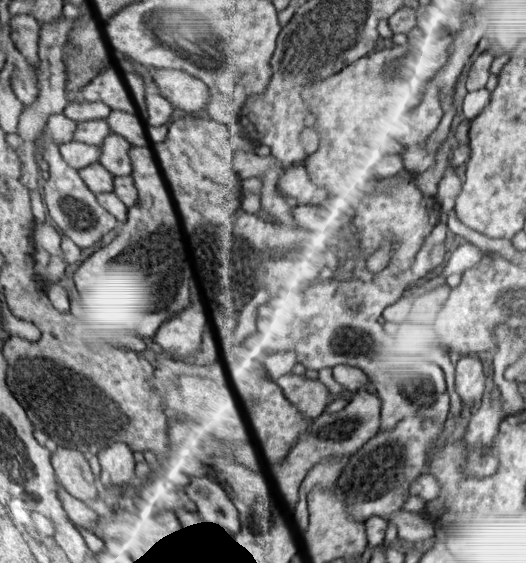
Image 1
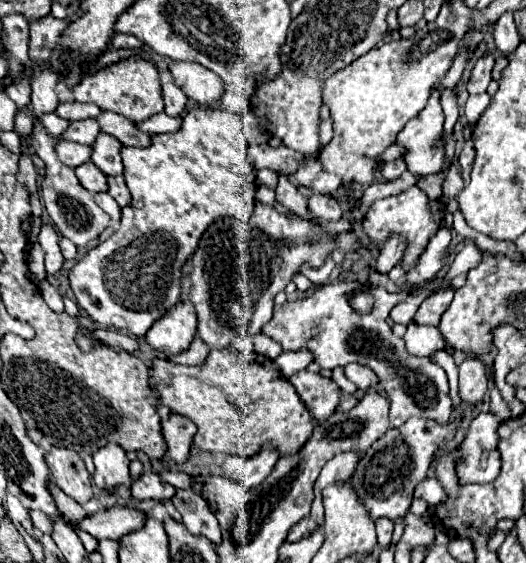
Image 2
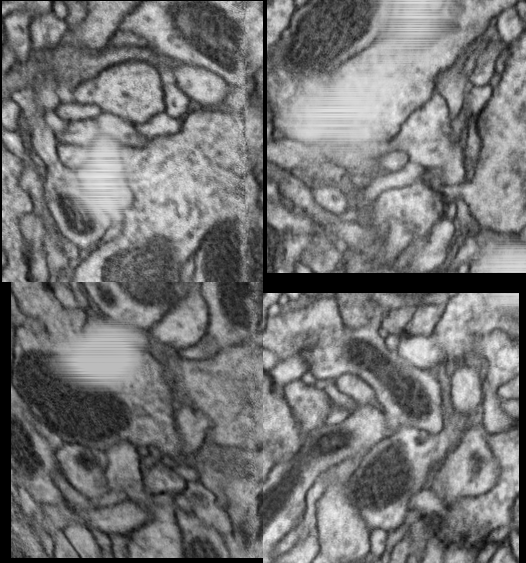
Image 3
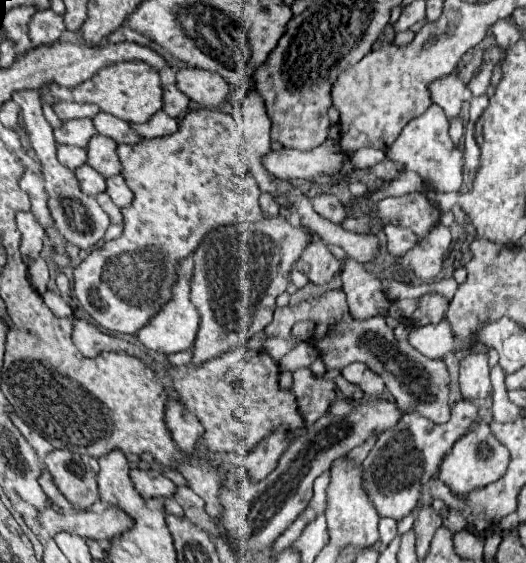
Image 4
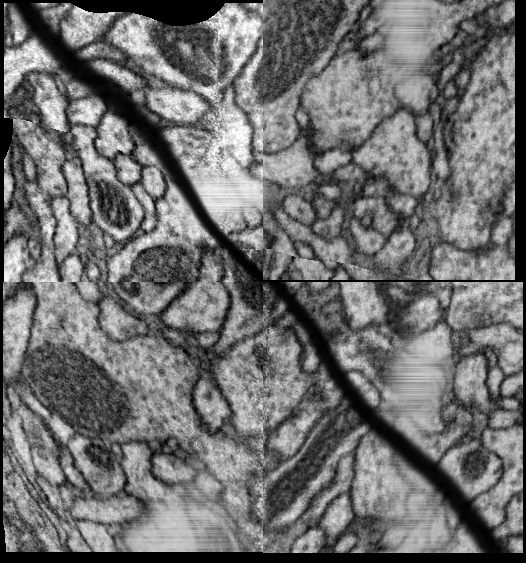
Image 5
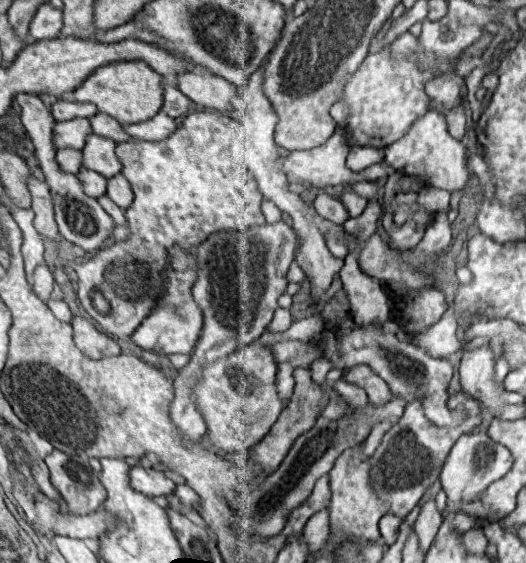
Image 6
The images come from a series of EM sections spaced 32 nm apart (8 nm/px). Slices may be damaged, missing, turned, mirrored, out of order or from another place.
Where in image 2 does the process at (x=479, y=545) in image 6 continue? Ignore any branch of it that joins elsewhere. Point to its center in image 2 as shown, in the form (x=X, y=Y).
(x=460, y=549)

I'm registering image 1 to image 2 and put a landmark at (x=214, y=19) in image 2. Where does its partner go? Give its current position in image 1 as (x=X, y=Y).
(x=203, y=28)

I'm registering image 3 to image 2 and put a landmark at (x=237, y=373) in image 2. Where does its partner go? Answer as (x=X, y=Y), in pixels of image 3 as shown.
(x=248, y=367)

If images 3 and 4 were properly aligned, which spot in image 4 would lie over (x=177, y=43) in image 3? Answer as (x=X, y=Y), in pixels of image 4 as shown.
(x=176, y=42)

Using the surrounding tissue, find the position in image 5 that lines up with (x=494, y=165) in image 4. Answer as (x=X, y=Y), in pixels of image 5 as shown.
(x=460, y=169)

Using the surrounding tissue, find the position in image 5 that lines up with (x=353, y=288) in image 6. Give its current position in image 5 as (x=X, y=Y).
(x=350, y=292)

